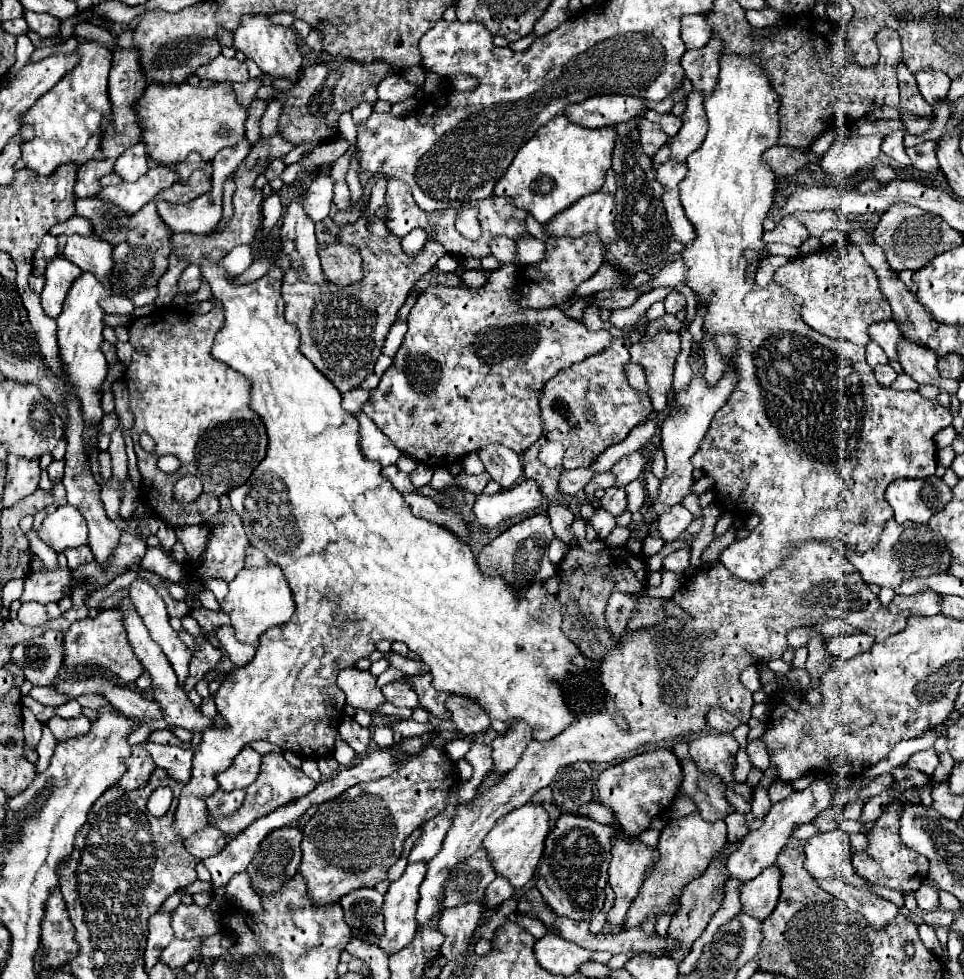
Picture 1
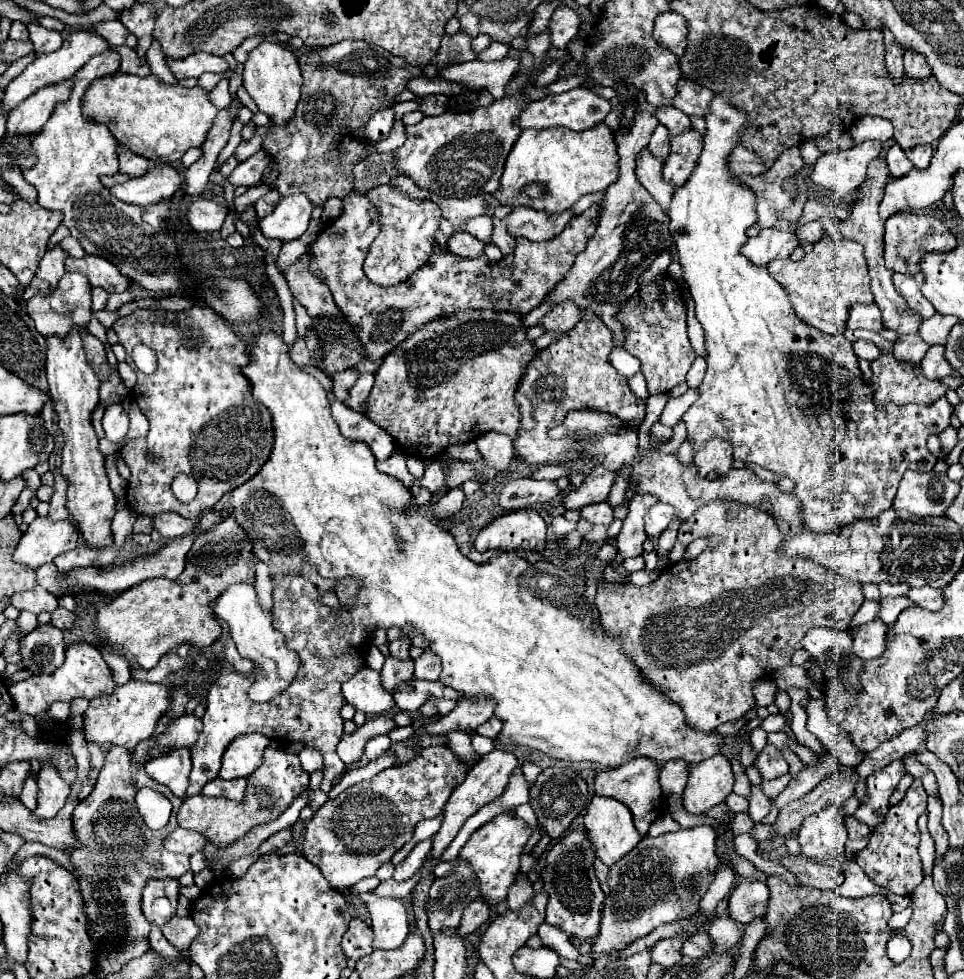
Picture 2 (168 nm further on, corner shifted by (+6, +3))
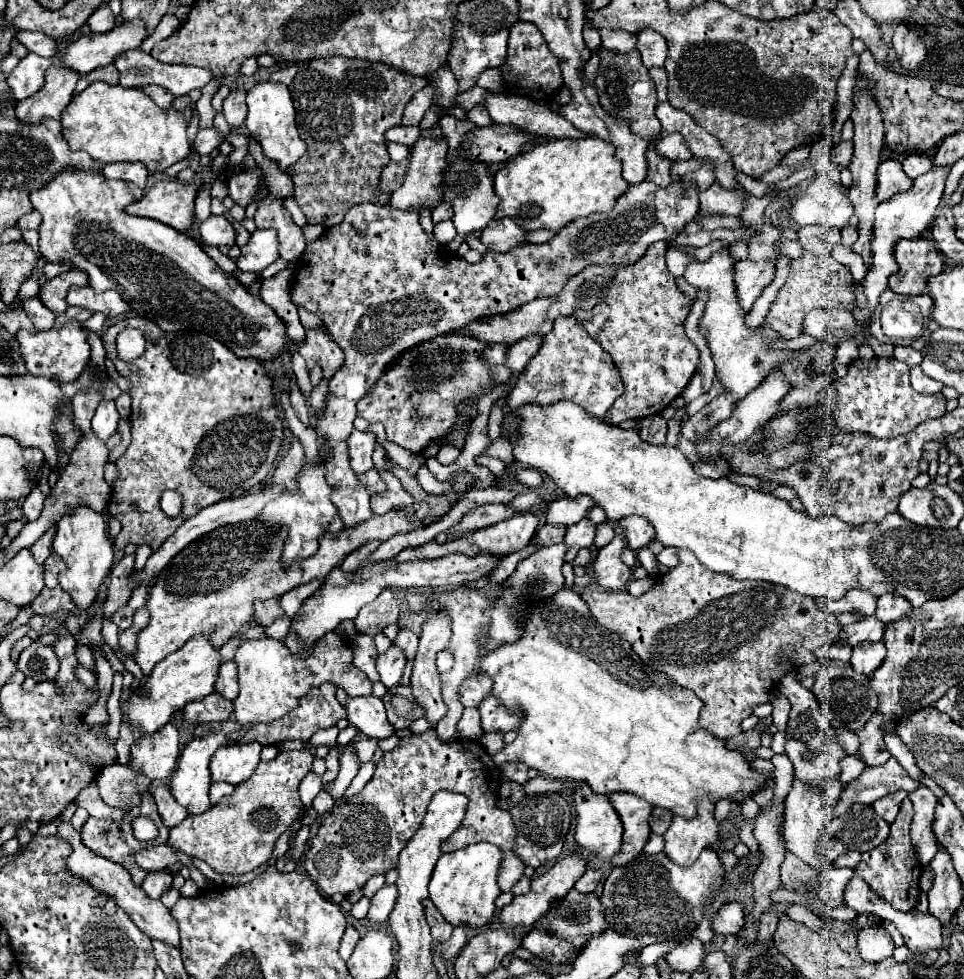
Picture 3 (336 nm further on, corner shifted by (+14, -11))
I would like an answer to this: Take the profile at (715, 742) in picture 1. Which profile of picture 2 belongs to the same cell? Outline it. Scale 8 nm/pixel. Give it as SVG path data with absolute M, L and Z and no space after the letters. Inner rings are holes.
M719 754L695 764L683 792L683 806L689 814L705 814L733 792L733 770L729 760Z

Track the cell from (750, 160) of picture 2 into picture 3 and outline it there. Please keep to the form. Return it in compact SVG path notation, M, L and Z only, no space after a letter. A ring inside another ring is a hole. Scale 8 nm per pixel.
M691 158L685 162L673 162L671 164L671 176L673 180L693 180L699 190L707 190L715 182L715 166L709 160Z

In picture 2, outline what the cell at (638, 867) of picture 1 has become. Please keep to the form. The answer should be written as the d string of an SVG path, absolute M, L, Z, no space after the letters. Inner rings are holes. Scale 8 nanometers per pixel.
M595 796L593 802L599 802L599 806L587 808L583 816L585 830L593 840L597 858L611 866L631 852L643 836L635 830L633 816L625 804L605 796Z

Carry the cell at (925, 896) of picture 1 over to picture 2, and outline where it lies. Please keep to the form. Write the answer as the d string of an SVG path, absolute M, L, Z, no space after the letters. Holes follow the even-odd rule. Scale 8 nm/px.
M911 908L901 910L899 914L893 914L893 916L889 918L889 928L899 930L899 928L903 928L903 926L905 926L909 920L911 920Z

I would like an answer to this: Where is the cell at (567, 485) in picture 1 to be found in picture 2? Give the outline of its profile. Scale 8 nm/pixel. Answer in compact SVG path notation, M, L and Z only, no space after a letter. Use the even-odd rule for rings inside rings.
M517 479L505 486L499 496L499 504L505 510L527 508L537 502L549 502L559 494L555 482L551 480Z

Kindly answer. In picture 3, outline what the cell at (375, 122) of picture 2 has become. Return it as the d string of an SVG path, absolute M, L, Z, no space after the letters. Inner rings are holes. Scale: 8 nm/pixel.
M387 142L387 150L389 152L391 160L399 162L406 158L409 153L409 148L403 144L395 143L395 142Z

